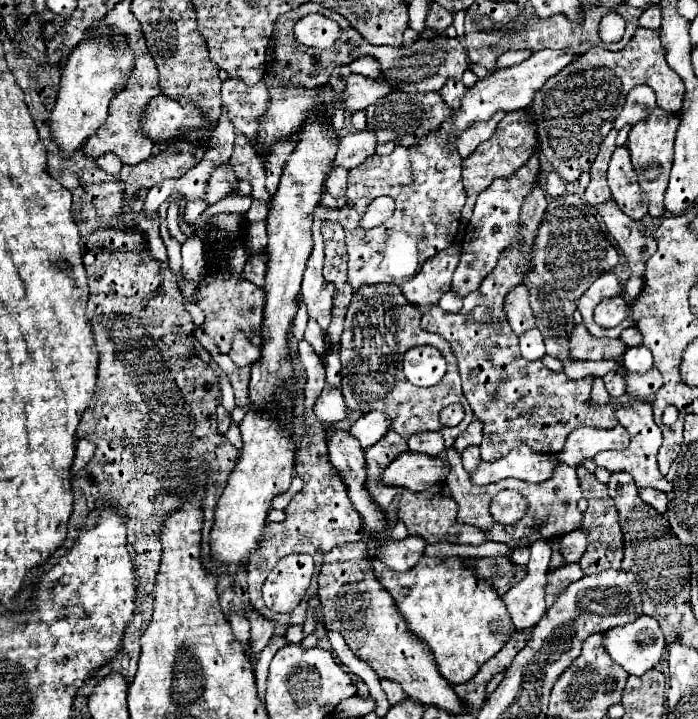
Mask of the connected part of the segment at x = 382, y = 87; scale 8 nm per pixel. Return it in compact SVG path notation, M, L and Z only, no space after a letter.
M350 74L346 80L346 86L342 90L342 110L348 112L356 112L356 110L364 110L370 104L374 104L378 98L382 98L384 94L388 94L392 90L392 86L384 80L368 80L364 76L358 74Z

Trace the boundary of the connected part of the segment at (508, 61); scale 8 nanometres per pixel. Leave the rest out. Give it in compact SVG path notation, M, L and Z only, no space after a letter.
M522 50L522 52L506 52L504 56L498 58L498 64L500 64L500 68L504 68L504 66L514 66L514 64L520 64L522 60L526 60L528 56L532 56L530 50Z

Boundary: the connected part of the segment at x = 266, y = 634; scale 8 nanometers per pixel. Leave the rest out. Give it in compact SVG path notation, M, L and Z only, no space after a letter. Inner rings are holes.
M250 610L246 612L246 618L250 620L250 626L252 626L252 636L250 636L248 650L250 650L250 656L256 658L264 650L264 646L268 644L268 640L272 638L272 634L274 634L274 622L270 622L264 616L254 614Z

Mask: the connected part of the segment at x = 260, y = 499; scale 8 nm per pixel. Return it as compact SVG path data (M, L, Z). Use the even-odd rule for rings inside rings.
M260 410L246 412L244 420L240 422L240 432L242 432L242 442L244 442L242 454L238 458L236 468L230 472L226 488L216 504L214 526L210 532L210 556L216 562L225 563L230 576L234 576L238 572L238 568L244 562L248 562L252 552L256 552L258 542L262 540L262 534L266 528L266 514L270 510L272 498L288 490L292 476L294 476L294 448L296 448L294 442L290 440L290 436L280 428L280 422L276 418L272 418L270 414L260 414Z

